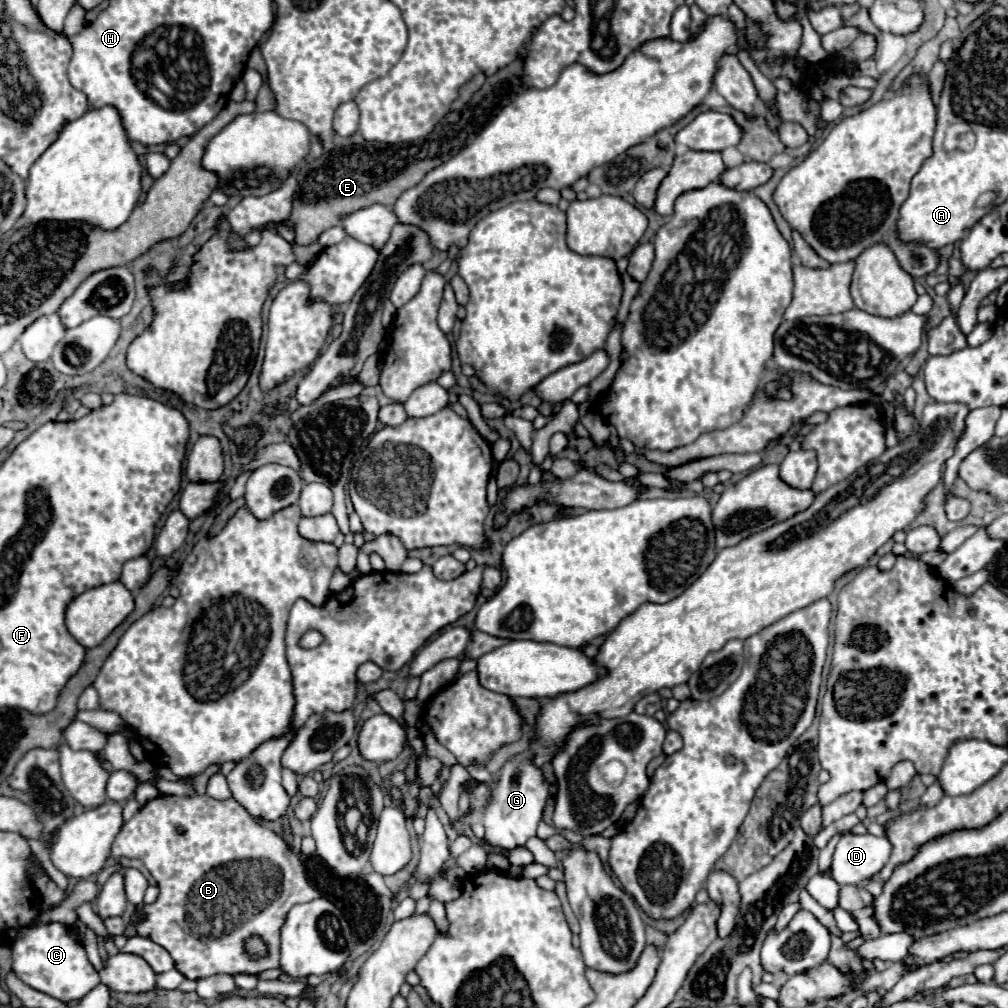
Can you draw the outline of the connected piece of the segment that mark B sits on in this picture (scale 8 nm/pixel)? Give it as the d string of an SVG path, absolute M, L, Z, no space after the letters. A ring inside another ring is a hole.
M216 766L194 778L196 796L158 796L150 800L124 824L112 846L114 858L140 858L160 888L156 902L146 904L144 912L140 912L142 918L136 922L138 936L150 938L166 948L176 962L176 968L190 980L214 974L258 974L268 968L278 968L280 926L284 924L288 910L294 904L320 898L320 892L306 878L300 858L278 834L258 824L236 800L220 802L206 796L206 780L216 772L214 768ZM178 828L182 828L184 834L180 834ZM232 908L238 912L236 920L232 920ZM248 936L260 936L268 948L268 954L256 960L246 958L244 942Z

